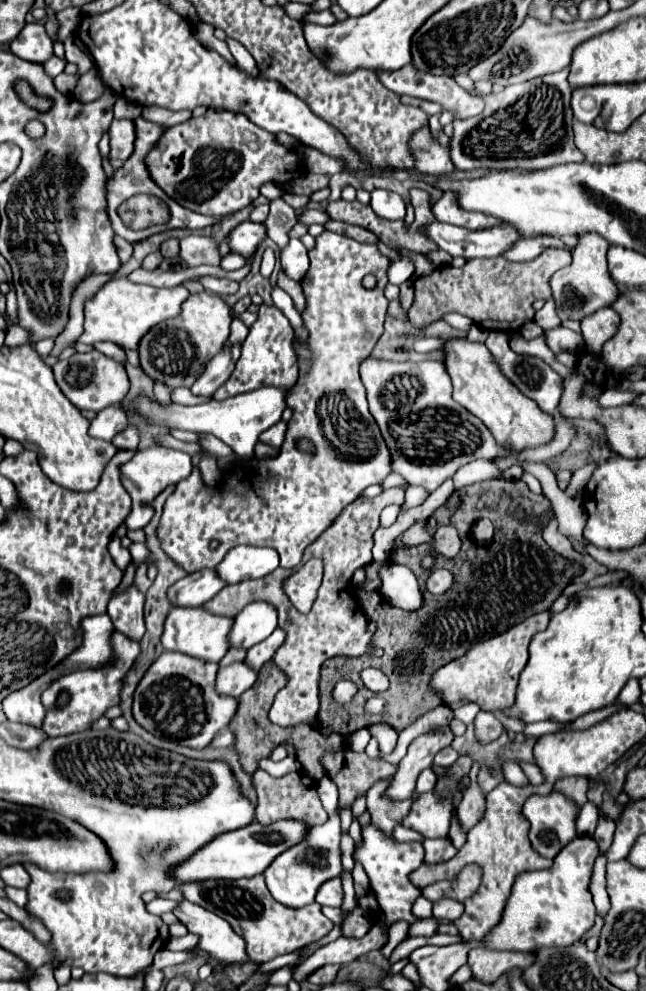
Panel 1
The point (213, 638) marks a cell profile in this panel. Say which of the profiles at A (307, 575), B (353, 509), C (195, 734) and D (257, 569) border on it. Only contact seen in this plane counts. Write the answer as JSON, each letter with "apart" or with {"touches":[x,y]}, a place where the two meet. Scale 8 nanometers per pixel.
{"A":"apart","B":{"touches":[215,613]},"C":{"touches":[191,656]},"D":"apart"}

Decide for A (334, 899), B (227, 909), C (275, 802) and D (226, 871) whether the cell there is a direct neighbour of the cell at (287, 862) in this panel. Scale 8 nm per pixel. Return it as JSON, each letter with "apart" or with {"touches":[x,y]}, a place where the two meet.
{"A":{"touches":[322,884]},"B":{"touches":[280,902]},"C":{"touches":[322,806]},"D":{"touches":[286,850]}}

